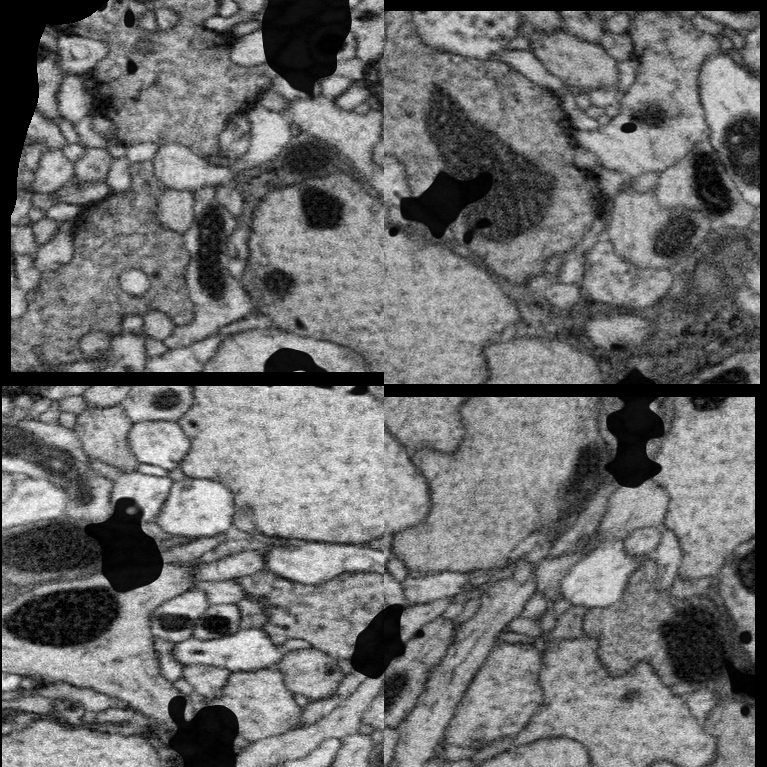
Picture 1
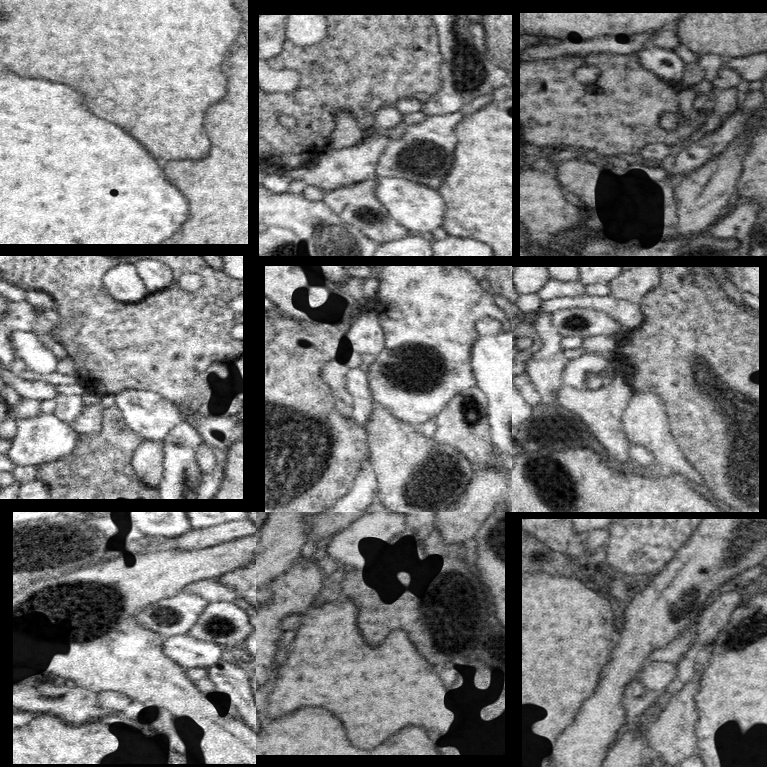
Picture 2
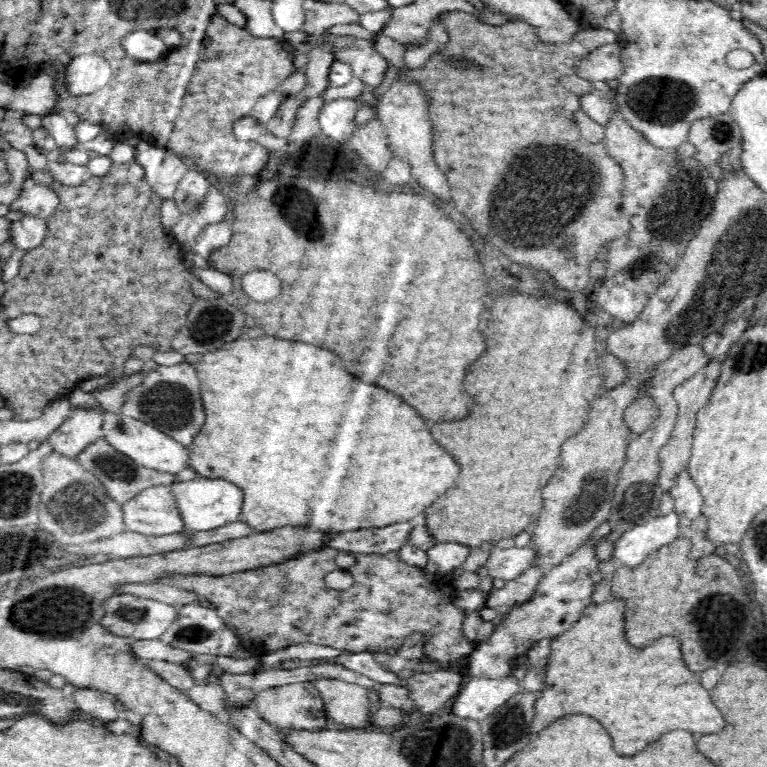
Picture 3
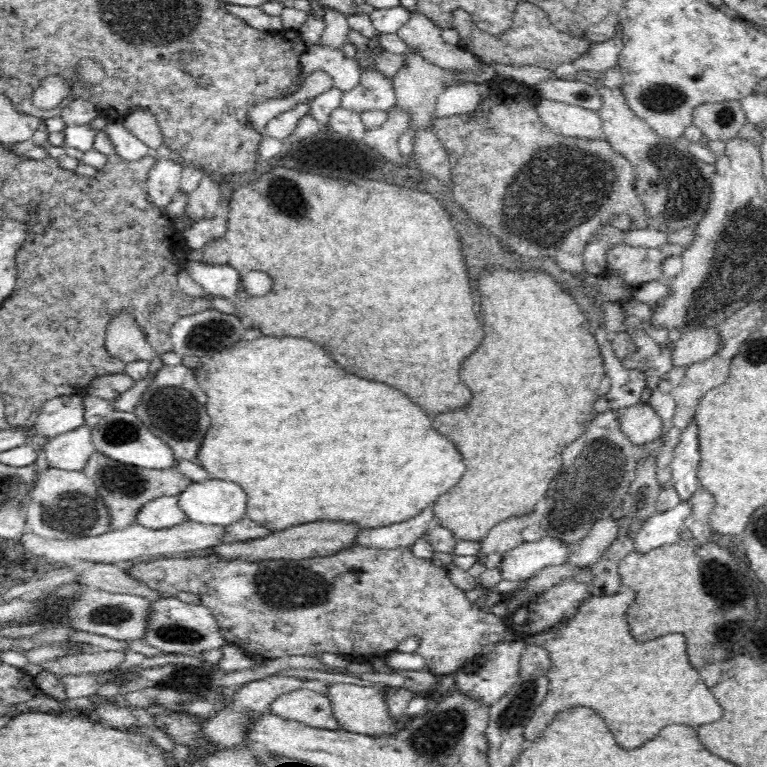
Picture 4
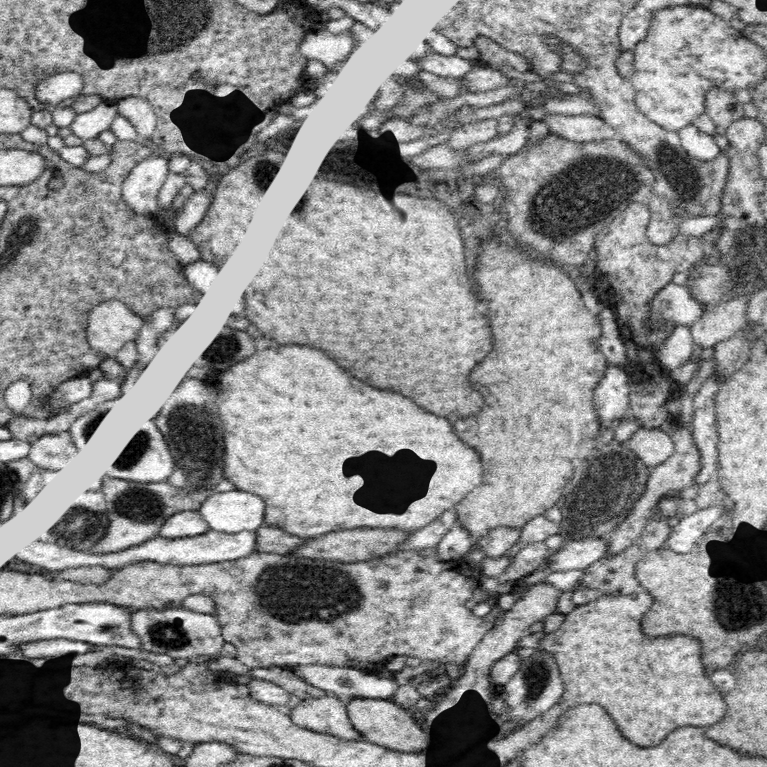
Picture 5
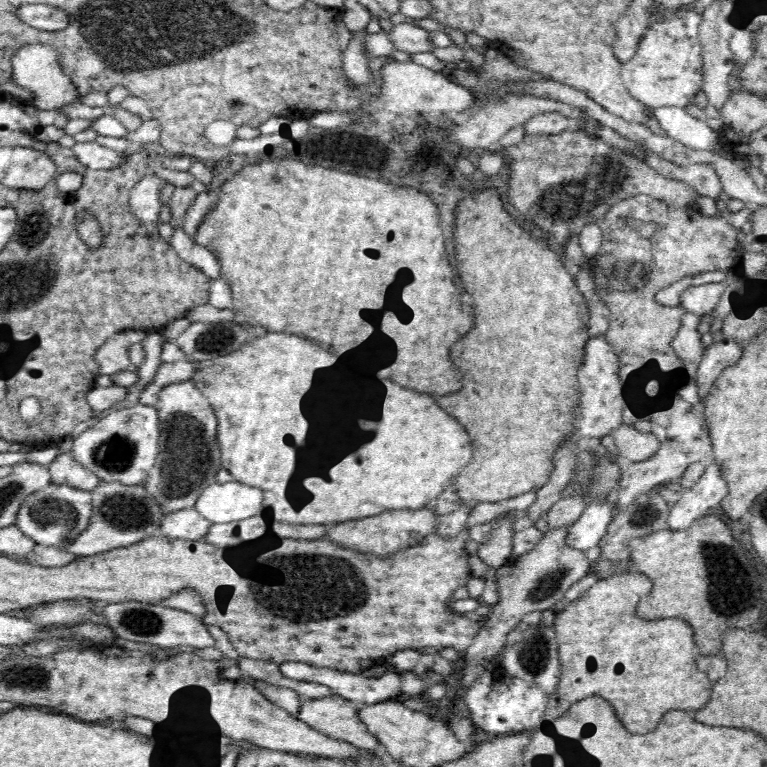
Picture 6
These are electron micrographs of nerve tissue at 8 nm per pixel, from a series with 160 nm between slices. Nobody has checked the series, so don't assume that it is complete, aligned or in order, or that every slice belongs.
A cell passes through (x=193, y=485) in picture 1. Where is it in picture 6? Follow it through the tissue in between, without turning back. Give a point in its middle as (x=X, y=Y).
(x=224, y=503)

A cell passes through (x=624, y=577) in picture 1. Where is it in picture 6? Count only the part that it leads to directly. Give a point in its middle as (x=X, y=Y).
(x=712, y=490)

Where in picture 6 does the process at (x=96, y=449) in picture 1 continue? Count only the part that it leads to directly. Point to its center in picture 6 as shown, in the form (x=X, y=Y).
(x=122, y=515)

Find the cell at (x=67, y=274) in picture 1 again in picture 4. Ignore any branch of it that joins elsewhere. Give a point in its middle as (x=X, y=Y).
(x=96, y=247)

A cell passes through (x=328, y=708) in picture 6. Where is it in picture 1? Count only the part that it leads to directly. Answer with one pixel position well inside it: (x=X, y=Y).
(x=256, y=705)

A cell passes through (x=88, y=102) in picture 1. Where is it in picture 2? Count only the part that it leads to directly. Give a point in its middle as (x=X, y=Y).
(x=27, y=345)

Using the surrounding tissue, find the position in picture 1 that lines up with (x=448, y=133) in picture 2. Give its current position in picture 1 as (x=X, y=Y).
(x=200, y=363)

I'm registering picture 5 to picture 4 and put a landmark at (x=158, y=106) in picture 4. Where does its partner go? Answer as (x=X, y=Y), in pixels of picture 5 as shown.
(x=152, y=101)

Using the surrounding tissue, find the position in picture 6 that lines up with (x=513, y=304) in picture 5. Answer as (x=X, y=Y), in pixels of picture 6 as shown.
(x=500, y=293)

